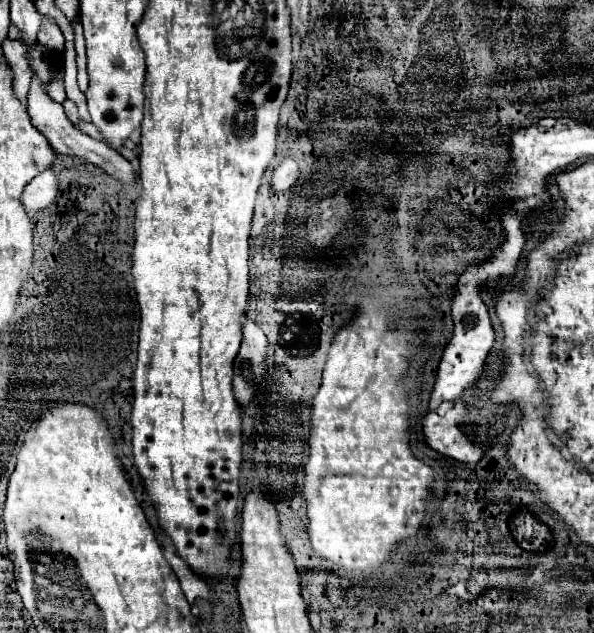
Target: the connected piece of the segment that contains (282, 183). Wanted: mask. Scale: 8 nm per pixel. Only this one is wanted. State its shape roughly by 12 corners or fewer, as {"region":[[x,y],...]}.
{"region":[[287,157],[273,171],[271,189],[285,191],[299,177],[297,161]]}

